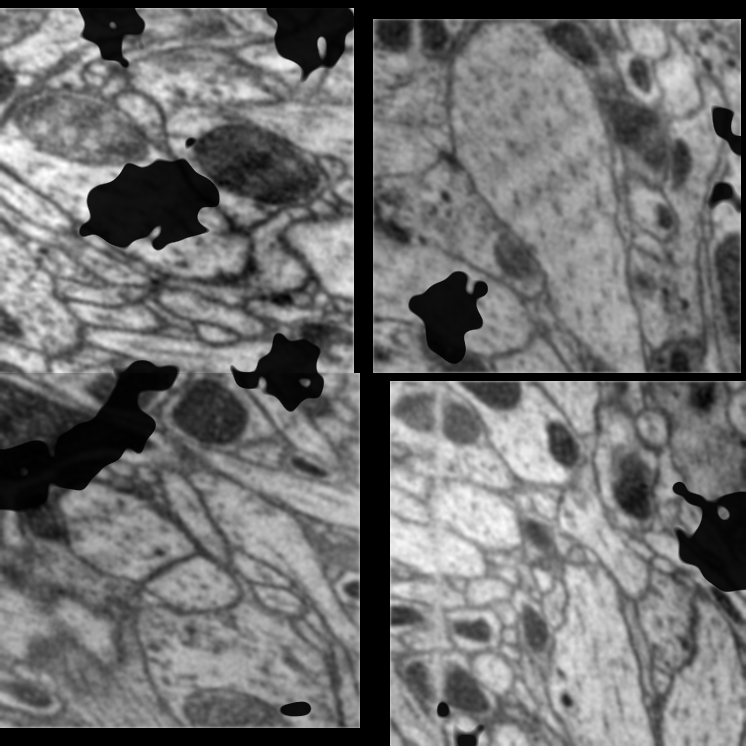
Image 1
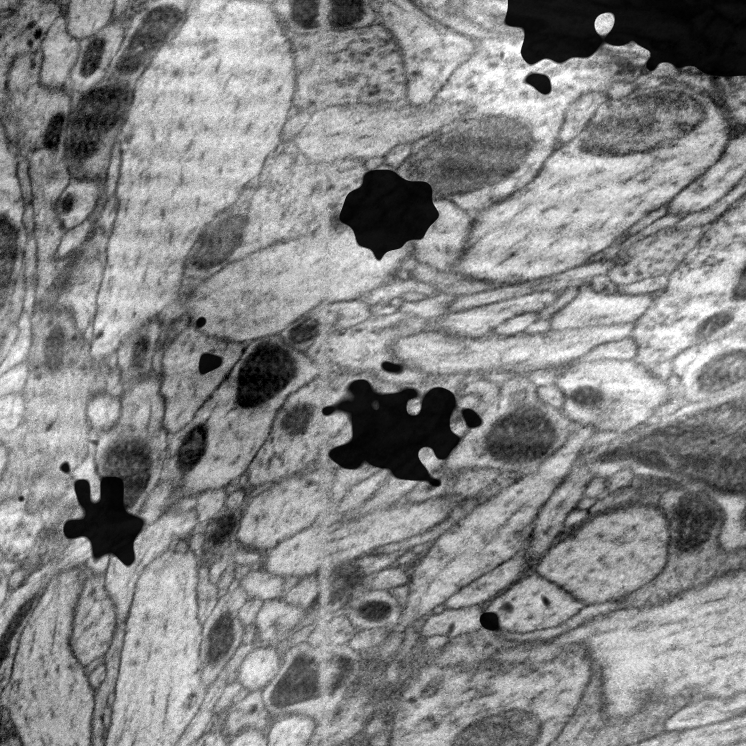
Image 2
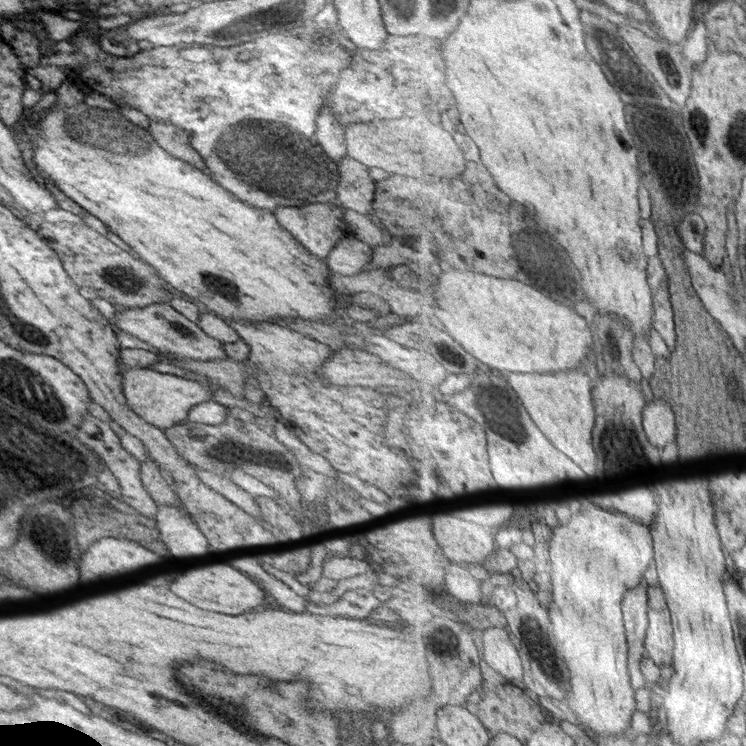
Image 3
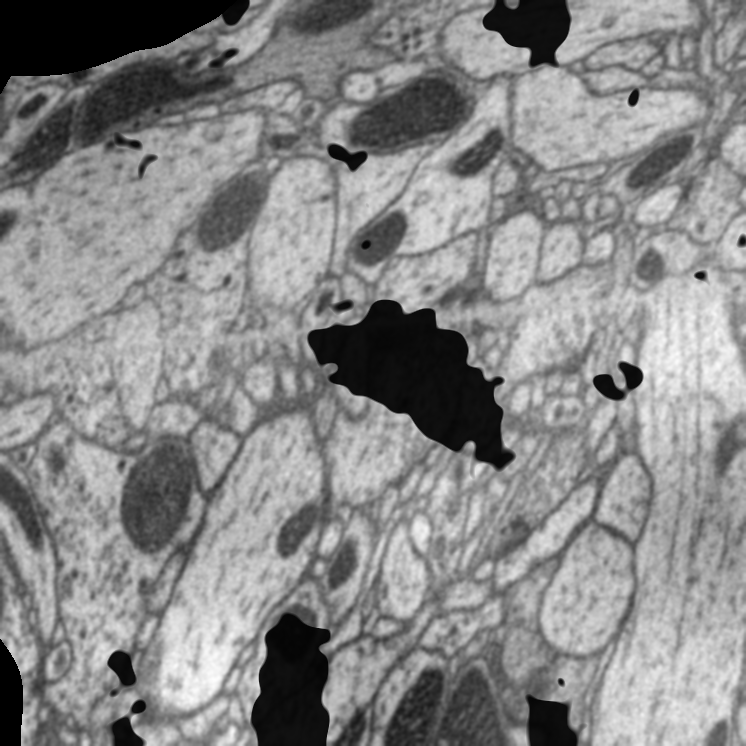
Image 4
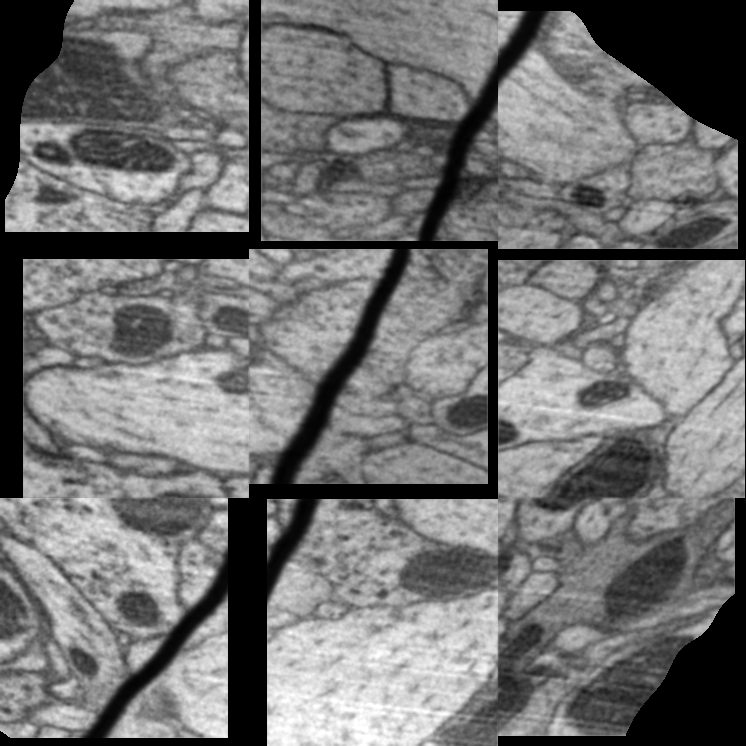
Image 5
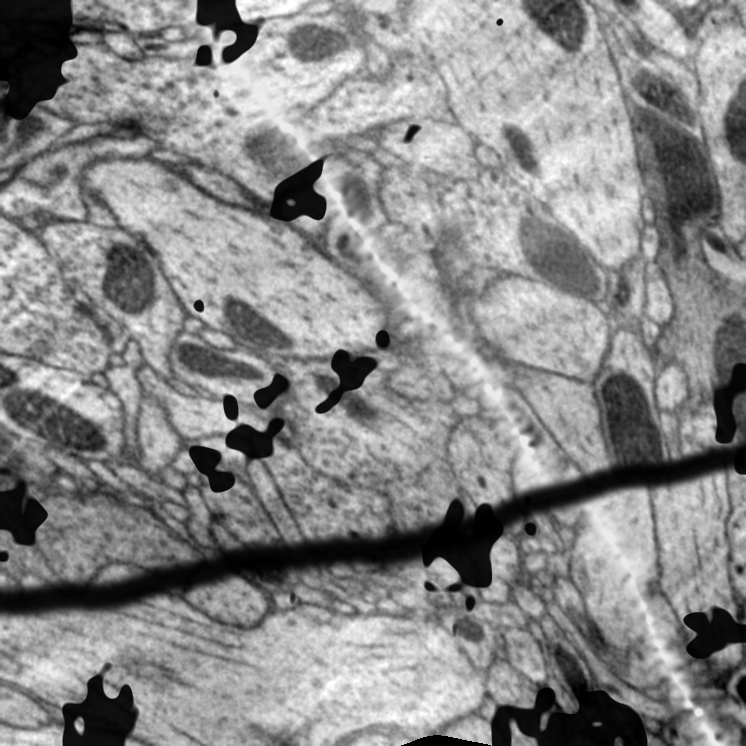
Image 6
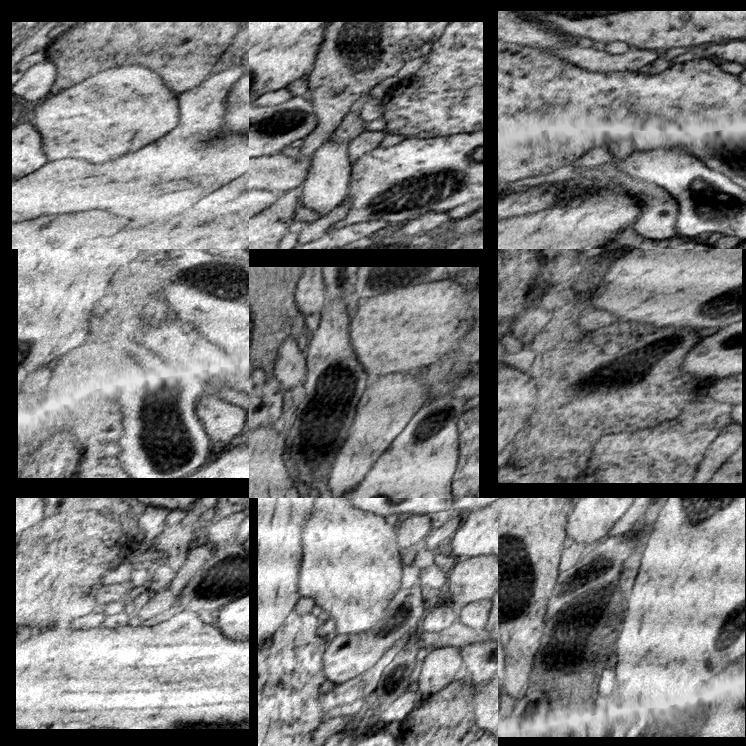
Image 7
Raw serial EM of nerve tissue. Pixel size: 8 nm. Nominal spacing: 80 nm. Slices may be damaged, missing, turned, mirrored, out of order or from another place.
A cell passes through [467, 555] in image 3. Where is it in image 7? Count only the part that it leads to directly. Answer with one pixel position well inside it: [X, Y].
[474, 578]

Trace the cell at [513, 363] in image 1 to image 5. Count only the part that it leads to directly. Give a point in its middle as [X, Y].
[525, 477]

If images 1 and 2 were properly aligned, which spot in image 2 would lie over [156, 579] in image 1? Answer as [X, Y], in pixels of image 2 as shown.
[576, 597]

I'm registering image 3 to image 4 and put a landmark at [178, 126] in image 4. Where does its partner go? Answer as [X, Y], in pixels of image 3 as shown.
[640, 216]

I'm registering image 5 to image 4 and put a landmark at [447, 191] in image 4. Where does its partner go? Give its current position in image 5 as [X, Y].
[552, 404]

